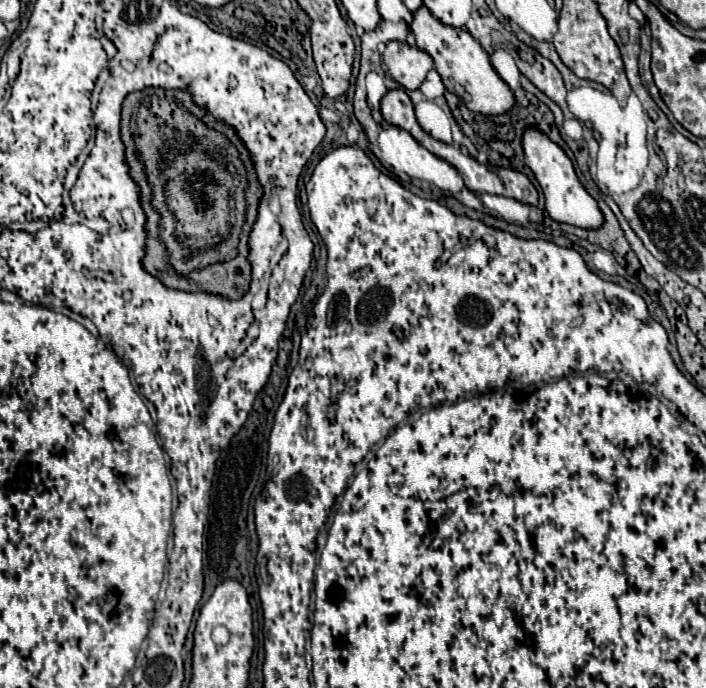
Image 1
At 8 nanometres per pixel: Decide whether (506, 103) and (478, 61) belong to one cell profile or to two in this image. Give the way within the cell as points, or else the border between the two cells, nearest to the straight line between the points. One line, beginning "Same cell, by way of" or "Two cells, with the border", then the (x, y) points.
Same cell, by way of (486, 83)

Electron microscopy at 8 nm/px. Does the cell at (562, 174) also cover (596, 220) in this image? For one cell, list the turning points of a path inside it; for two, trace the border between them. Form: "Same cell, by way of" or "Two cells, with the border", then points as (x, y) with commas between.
Same cell, by way of (566, 182), (576, 185)

